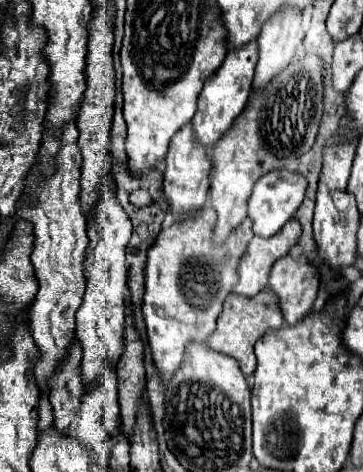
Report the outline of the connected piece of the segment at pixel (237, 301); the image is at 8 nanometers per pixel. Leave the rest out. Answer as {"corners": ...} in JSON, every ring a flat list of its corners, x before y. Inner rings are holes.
{"corners":[[263,290,263,292,259,292,253,298,229,294,227,300,225,300,225,304,223,304,223,312,217,318,217,330,213,332,211,338,207,338,207,346,213,348,213,350,217,350,217,352,223,352,227,356,237,358,237,362,241,366,241,372,245,376,249,376,249,374,255,372,255,366,257,366,255,352,253,352,255,342,267,330,281,328,281,326,283,326,283,314,279,312,279,300,275,300,275,292]]}

